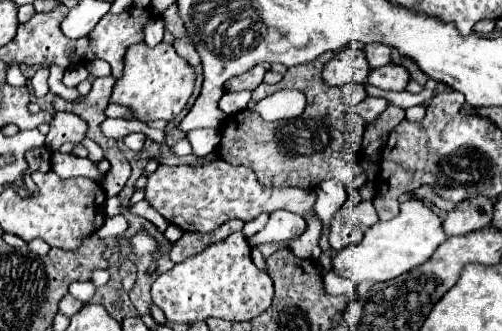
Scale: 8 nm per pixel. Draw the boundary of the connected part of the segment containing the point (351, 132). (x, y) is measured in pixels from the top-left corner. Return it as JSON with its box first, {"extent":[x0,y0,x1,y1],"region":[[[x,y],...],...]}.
{"extent":[219,52,365,190],"region":[[[327,52],[327,54],[321,54],[315,62],[307,64],[307,66],[295,66],[295,68],[289,68],[283,76],[283,80],[279,84],[259,84],[255,90],[253,90],[253,100],[261,100],[281,88],[290,88],[301,90],[305,96],[307,96],[307,108],[305,112],[295,118],[295,120],[289,120],[285,122],[283,126],[275,126],[275,122],[239,122],[237,128],[227,128],[227,124],[223,124],[223,130],[221,130],[221,144],[219,144],[219,156],[229,162],[229,164],[243,164],[247,168],[251,168],[257,176],[257,180],[263,184],[263,186],[269,186],[269,188],[283,188],[283,186],[297,186],[297,188],[305,188],[305,190],[313,190],[317,184],[321,184],[323,180],[329,180],[333,178],[333,168],[337,162],[341,160],[347,160],[351,162],[355,158],[355,154],[359,152],[359,138],[363,136],[363,128],[365,128],[365,122],[361,120],[361,132],[359,128],[355,130],[349,122],[347,122],[347,116],[351,114],[351,110],[357,106],[359,100],[365,98],[365,88],[363,84],[345,84],[345,86],[329,86],[327,82],[323,82],[321,78],[321,72],[325,68],[325,64],[333,58],[335,54],[333,52]]]}

